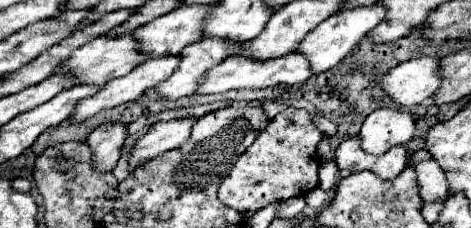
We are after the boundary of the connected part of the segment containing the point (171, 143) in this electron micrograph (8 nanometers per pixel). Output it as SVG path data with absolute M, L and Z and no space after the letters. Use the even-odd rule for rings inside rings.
M195 118L153 124L147 130L147 134L141 136L129 150L129 170L139 168L141 164L153 160L155 156L159 156L167 150L179 148L183 142L189 140L189 132L191 132L193 124L195 124Z

